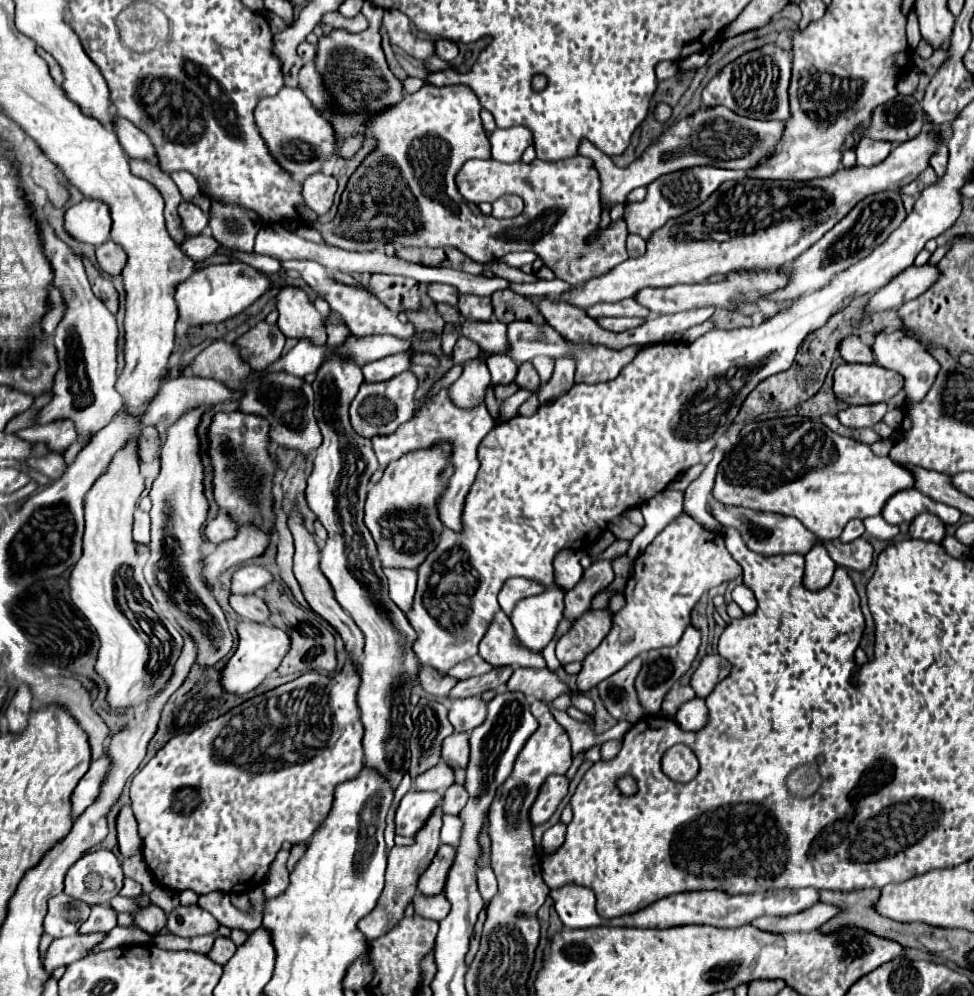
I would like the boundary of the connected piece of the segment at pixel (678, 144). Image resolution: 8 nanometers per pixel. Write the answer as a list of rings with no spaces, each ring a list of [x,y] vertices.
[[[715,106],[715,108],[699,108],[689,118],[683,118],[673,126],[665,128],[657,136],[657,140],[649,144],[645,152],[625,168],[617,168],[613,162],[609,162],[609,156],[597,150],[589,140],[581,140],[577,152],[595,162],[595,168],[599,170],[601,182],[603,182],[601,202],[603,204],[607,202],[609,206],[613,206],[617,202],[625,202],[625,196],[633,188],[647,186],[663,174],[685,170],[691,166],[707,164],[707,166],[719,166],[719,168],[749,170],[775,152],[775,146],[781,138],[781,130],[783,130],[783,122],[743,118],[725,106]]]

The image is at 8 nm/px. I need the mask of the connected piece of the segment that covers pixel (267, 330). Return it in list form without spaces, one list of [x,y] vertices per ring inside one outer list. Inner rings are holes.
[[[259,322],[249,332],[239,336],[233,344],[239,348],[243,362],[247,362],[251,368],[261,370],[281,356],[285,336],[277,326]]]

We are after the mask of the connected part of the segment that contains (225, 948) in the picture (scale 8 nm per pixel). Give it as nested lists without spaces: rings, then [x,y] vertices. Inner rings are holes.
[[[217,936],[211,952],[209,952],[209,958],[213,958],[215,962],[219,964],[227,964],[227,960],[235,954],[235,944],[231,938],[223,938],[223,936]]]

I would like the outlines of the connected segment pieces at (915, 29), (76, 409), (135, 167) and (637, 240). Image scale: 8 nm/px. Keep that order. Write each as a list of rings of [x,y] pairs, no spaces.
[[[911,8],[909,16],[907,16],[907,46],[911,52],[917,48],[919,40],[921,40],[921,34],[919,34],[919,26],[917,26],[917,10]]]
[[[39,210],[35,214],[43,222],[41,234],[45,242],[45,254],[51,260],[55,272],[53,284],[61,286],[63,298],[67,302],[67,314],[59,322],[53,334],[53,344],[59,356],[59,372],[55,376],[55,386],[53,386],[55,398],[43,410],[39,410],[35,424],[47,424],[63,416],[75,422],[79,434],[95,434],[103,426],[107,426],[123,406],[123,398],[119,396],[119,392],[115,392],[119,328],[115,316],[93,294],[81,258],[75,256],[61,240],[55,238],[53,230],[49,228],[49,224],[45,222]]]
[[[129,158],[129,166],[131,166],[131,172],[135,176],[149,180],[161,192],[161,196],[165,200],[167,230],[169,230],[171,238],[175,238],[175,242],[181,242],[187,236],[181,228],[181,220],[179,220],[179,214],[177,214],[181,194],[179,194],[179,188],[175,186],[175,182],[171,180],[171,176],[165,174],[157,164],[147,164],[147,160],[131,160]]]
[[[629,234],[627,236],[627,252],[629,252],[629,258],[641,256],[643,254],[643,246],[645,246],[645,240],[639,234]]]

